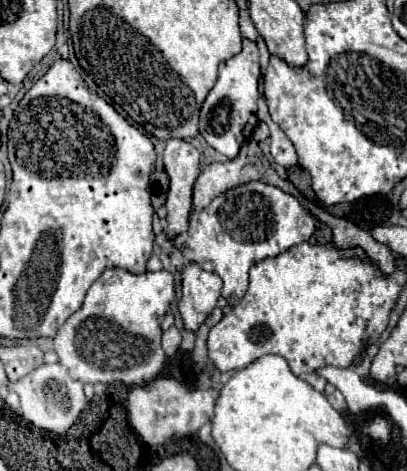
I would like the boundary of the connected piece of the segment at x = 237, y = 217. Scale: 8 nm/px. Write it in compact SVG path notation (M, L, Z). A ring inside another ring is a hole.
M249 182L217 196L201 212L193 212L189 230L177 236L173 244L187 260L219 274L223 280L221 296L229 306L237 306L247 292L249 268L253 264L309 240L313 232L313 216L291 194L265 182Z

